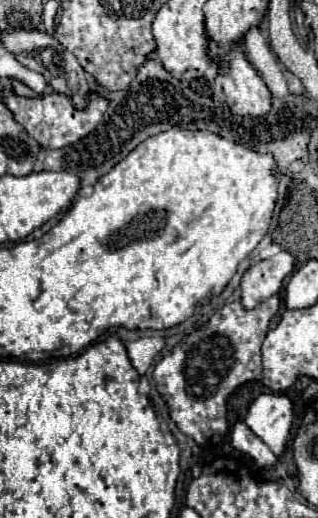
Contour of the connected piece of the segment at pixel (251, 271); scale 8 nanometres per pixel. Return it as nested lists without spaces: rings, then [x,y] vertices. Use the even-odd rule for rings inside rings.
[[[272,244],[259,253],[260,261],[248,268],[242,276],[242,304],[256,308],[260,302],[278,294],[284,280],[294,270],[294,258],[278,244]]]

